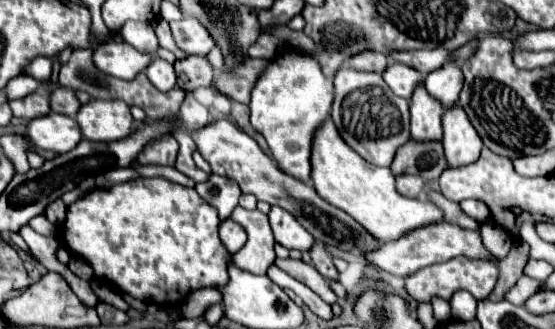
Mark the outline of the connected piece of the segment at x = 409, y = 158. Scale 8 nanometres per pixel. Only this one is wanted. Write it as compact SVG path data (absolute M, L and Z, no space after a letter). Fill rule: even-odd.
M406 141L392 161L392 173L394 175L420 175L424 181L438 179L442 171L448 167L444 157L444 147L440 141Z

